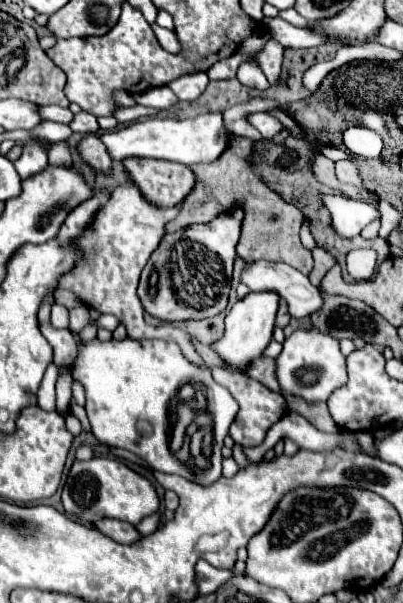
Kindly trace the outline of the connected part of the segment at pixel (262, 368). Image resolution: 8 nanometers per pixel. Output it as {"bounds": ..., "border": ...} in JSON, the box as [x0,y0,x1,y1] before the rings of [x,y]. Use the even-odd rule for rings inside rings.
{"bounds":[241,356,283,394],"border":[[[259,356],[259,358],[253,360],[251,364],[247,364],[243,370],[245,370],[245,372],[241,372],[241,374],[249,376],[249,378],[253,378],[253,380],[259,380],[259,382],[265,384],[267,388],[271,388],[273,392],[281,392],[281,394],[283,394],[279,382],[277,382],[277,376],[275,376],[275,360],[273,360],[273,358]]]}

